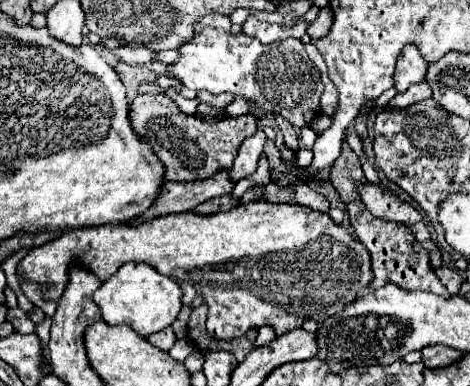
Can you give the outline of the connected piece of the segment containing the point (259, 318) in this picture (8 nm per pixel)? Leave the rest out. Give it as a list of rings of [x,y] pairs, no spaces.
[[[251,201],[245,207],[235,207],[231,211],[221,211],[221,213],[209,215],[209,217],[207,215],[201,217],[201,215],[193,215],[193,213],[173,213],[173,215],[157,217],[157,219],[151,219],[151,221],[145,221],[145,223],[139,223],[139,225],[99,225],[99,227],[85,227],[85,229],[69,229],[61,237],[57,237],[57,239],[53,239],[53,241],[49,241],[45,245],[41,245],[41,247],[31,249],[18,264],[17,275],[25,280],[43,283],[43,299],[45,301],[57,301],[61,297],[63,289],[65,289],[65,283],[67,283],[67,265],[71,263],[73,257],[77,257],[81,261],[81,265],[87,267],[89,271],[93,271],[101,281],[109,279],[123,263],[143,261],[143,263],[149,263],[151,267],[155,267],[163,275],[171,275],[173,279],[193,283],[195,289],[197,289],[197,293],[203,293],[203,301],[209,305],[207,333],[213,339],[223,339],[223,341],[233,341],[237,337],[243,337],[251,327],[261,327],[261,325],[273,325],[275,327],[275,333],[277,335],[283,335],[287,331],[299,329],[305,319],[315,319],[315,321],[321,323],[325,317],[339,313],[347,303],[351,303],[353,299],[357,299],[359,297],[359,291],[363,287],[367,287],[371,283],[371,279],[373,279],[371,259],[369,259],[367,249],[359,241],[353,241],[353,237],[349,233],[345,233],[345,227],[343,225],[337,225],[327,213],[319,213],[319,211],[313,211],[309,207],[301,207],[301,205],[267,203],[267,201]]]

